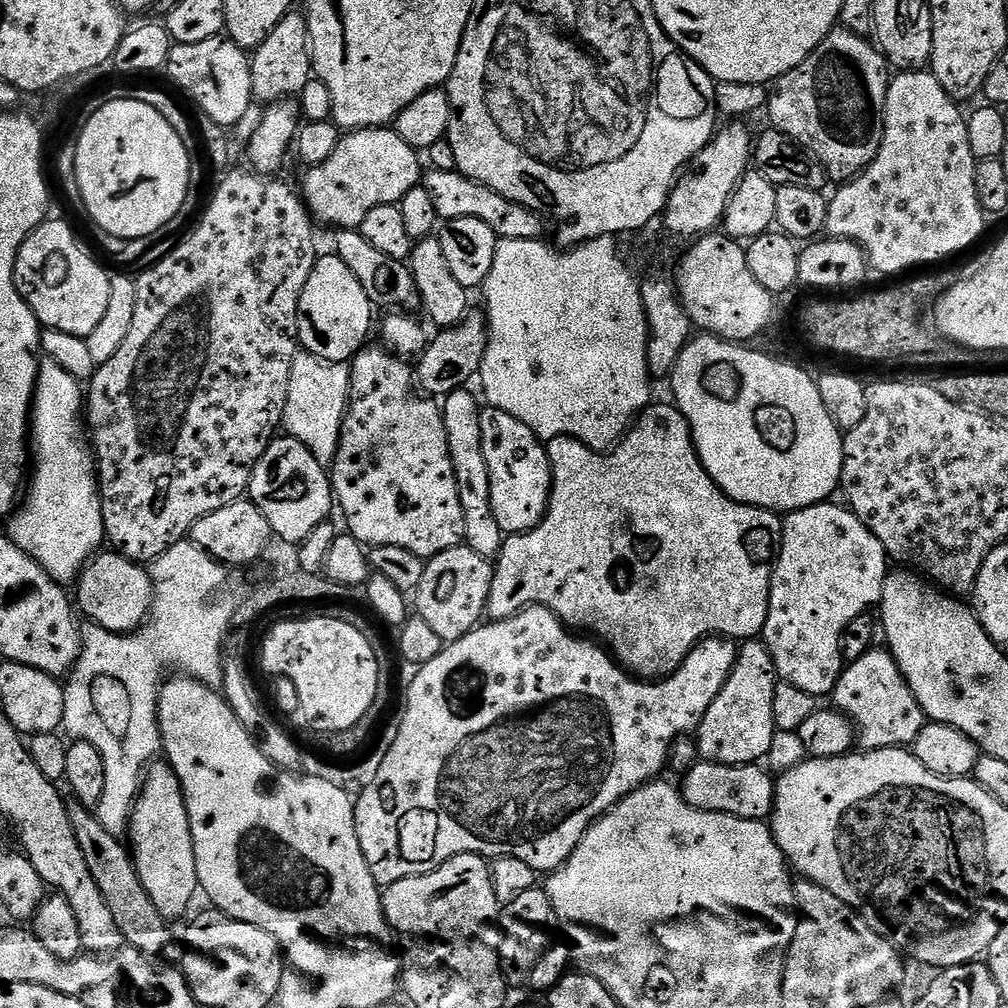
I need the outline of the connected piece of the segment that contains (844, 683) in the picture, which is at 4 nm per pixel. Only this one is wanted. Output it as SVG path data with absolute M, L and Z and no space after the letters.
M873 650L851 661L841 672L830 700L835 711L852 721L855 739L866 752L911 746L926 723L918 698L914 698L896 659L887 650Z

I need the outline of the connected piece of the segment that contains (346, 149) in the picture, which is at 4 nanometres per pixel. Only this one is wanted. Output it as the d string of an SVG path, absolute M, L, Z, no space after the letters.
M391 127L357 128L341 135L338 146L326 162L311 165L304 176L302 196L313 221L333 224L336 230L359 229L362 218L374 210L374 206L400 204L407 192L412 192L422 180L417 149L411 148Z

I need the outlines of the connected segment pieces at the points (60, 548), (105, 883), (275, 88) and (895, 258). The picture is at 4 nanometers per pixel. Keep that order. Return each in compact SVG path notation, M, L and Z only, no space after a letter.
M41 359L30 413L30 460L34 467L26 484L26 495L11 517L10 535L14 543L26 554L33 556L46 570L46 574L50 574L61 586L68 586L68 583L71 585L79 577L85 564L101 551L106 540L96 453L82 415L85 408L86 396L81 381L75 380L66 369L58 366L58 362Z
M76 799L68 804L68 817L70 826L74 826L74 838L78 838L78 846L86 858L86 867L90 869L94 882L98 882L98 890L102 890L102 898L106 898L106 906L110 906L114 922L118 922L125 945L137 948L148 956L163 957L163 952L172 944L172 932L168 929L171 927L158 906L154 906L150 894L146 894L146 886L142 886L142 878L138 878L136 862L125 841L110 834L110 830L102 826L95 811Z
M293 10L284 15L282 22L278 22L278 26L274 26L274 30L266 38L266 42L259 44L251 53L250 59L252 61L252 94L259 103L261 100L261 105L277 104L280 100L299 97L300 92L314 76L312 49L308 43L308 18L303 11Z
M931 70L897 71L888 81L884 107L884 137L878 154L859 176L841 183L828 202L829 237L853 240L864 249L869 265L886 275L916 268L919 264L936 264L955 252L964 252L984 232L986 213L978 202L974 186L976 159L970 150L970 134L961 105L942 90L942 82Z

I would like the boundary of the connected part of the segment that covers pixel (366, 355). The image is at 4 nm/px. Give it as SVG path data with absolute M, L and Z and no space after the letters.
M365 346L361 348L360 353L352 357L350 361L352 382L350 384L350 394L348 395L348 413L344 415L344 421L342 422L338 454L334 458L332 465L330 465L330 479L334 500L338 505L338 512L344 515L344 520L348 523L347 531L359 544L371 546L372 548L377 548L378 546L402 546L402 550L410 550L410 554L431 558L442 554L442 550L459 548L465 543L464 531L466 530L466 522L462 514L462 502L458 498L458 482L454 478L450 446L446 442L444 410L435 399L425 398L420 394L412 396L412 388L414 392L414 372L407 359L393 354L387 347L372 347Z

